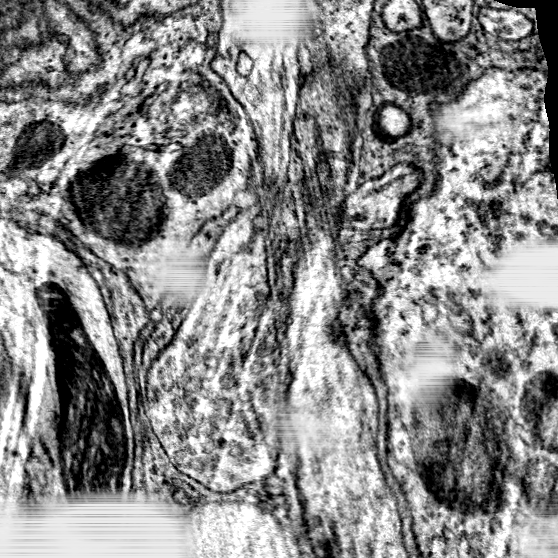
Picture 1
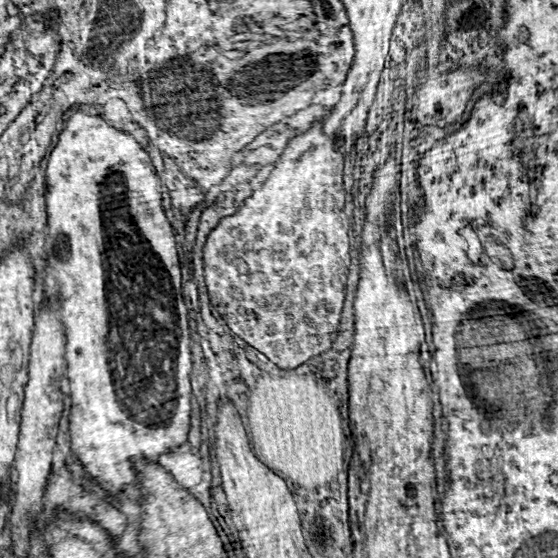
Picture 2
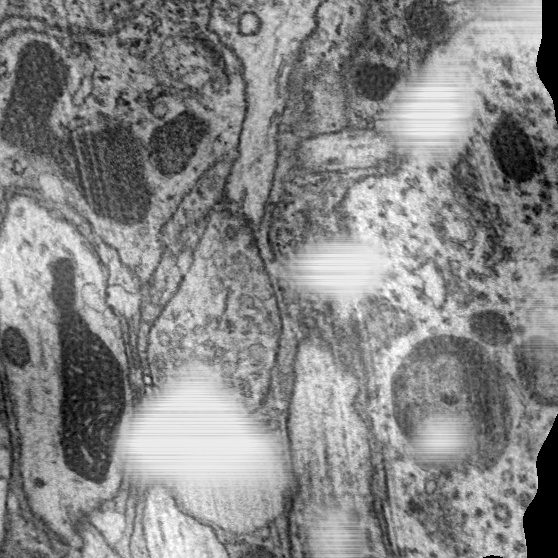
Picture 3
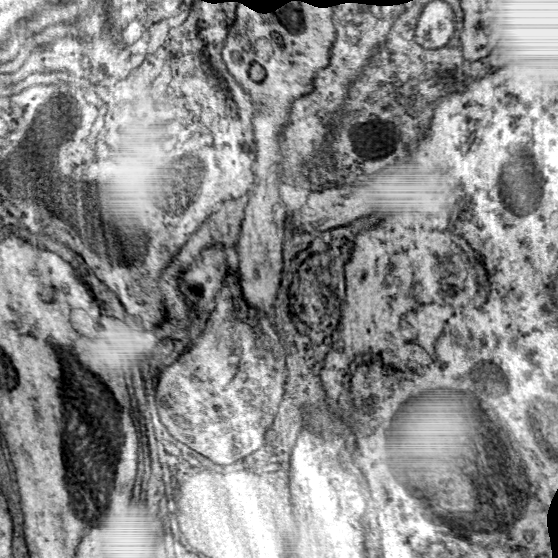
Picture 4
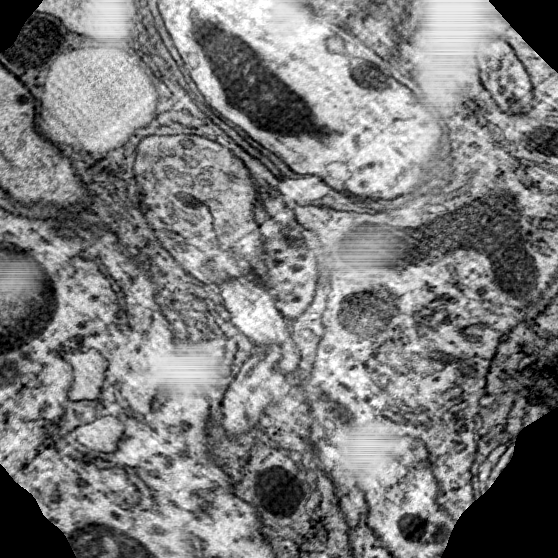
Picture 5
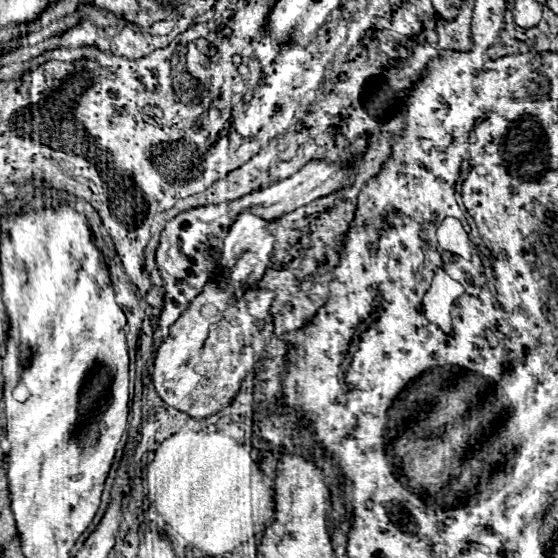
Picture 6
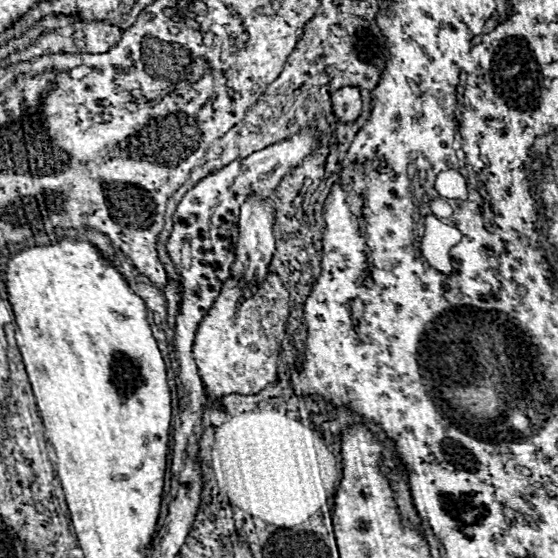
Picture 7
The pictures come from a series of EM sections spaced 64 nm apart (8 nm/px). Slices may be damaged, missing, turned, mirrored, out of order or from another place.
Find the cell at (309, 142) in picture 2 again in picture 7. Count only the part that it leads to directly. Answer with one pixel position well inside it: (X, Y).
(237, 349)

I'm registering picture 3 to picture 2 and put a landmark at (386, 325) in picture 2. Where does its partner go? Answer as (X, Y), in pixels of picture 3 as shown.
(323, 380)

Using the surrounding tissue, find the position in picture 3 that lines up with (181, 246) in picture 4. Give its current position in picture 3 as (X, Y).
(176, 203)

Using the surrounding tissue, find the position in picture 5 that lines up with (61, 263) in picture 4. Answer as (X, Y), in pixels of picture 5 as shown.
(392, 196)

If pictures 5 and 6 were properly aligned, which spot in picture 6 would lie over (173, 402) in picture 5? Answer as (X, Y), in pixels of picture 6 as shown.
(387, 218)

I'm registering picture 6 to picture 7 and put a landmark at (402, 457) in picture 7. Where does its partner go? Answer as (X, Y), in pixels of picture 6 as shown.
(342, 510)

